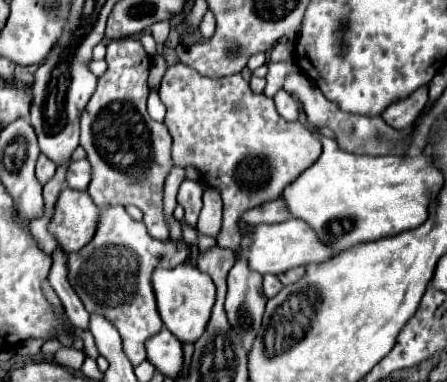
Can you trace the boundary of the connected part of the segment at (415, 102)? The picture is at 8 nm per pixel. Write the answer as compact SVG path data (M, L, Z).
M422 86L422 88L418 88L410 94L408 98L404 98L402 102L390 104L390 106L382 112L382 118L384 118L390 126L394 126L396 130L408 130L410 126L414 126L418 114L420 114L422 108L426 106L428 99L428 86Z

